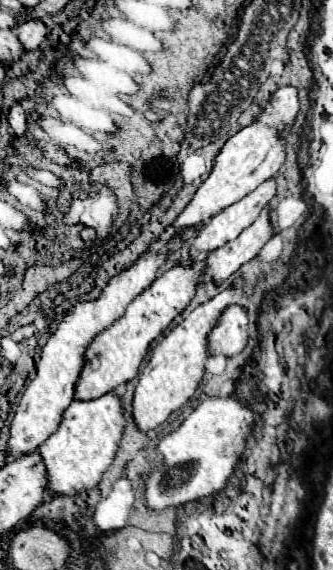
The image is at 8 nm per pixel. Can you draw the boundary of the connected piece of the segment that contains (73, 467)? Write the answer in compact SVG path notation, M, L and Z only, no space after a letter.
M114 392L96 400L72 400L64 412L60 428L38 448L48 470L48 490L54 494L76 494L94 488L114 460L124 426L126 418L122 400Z

